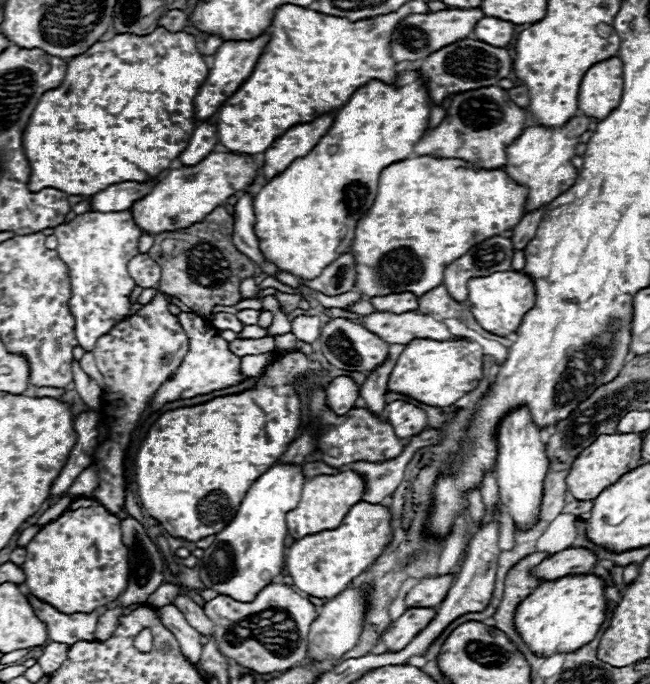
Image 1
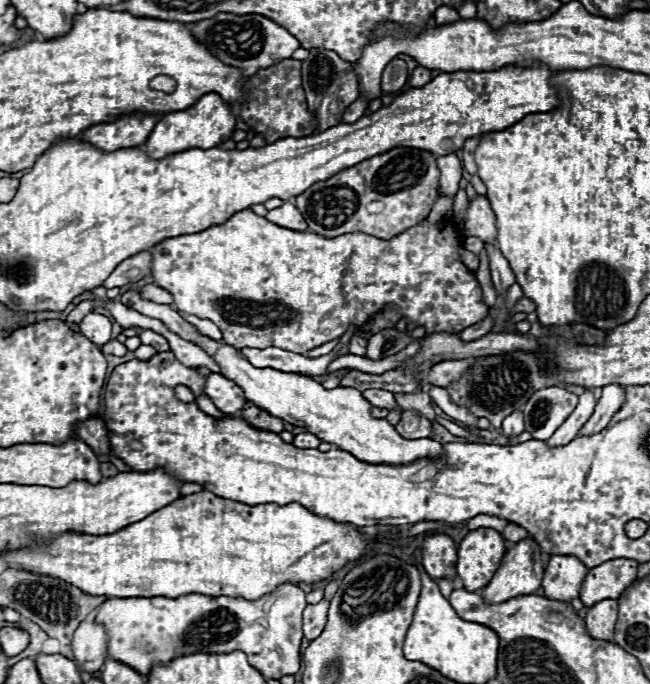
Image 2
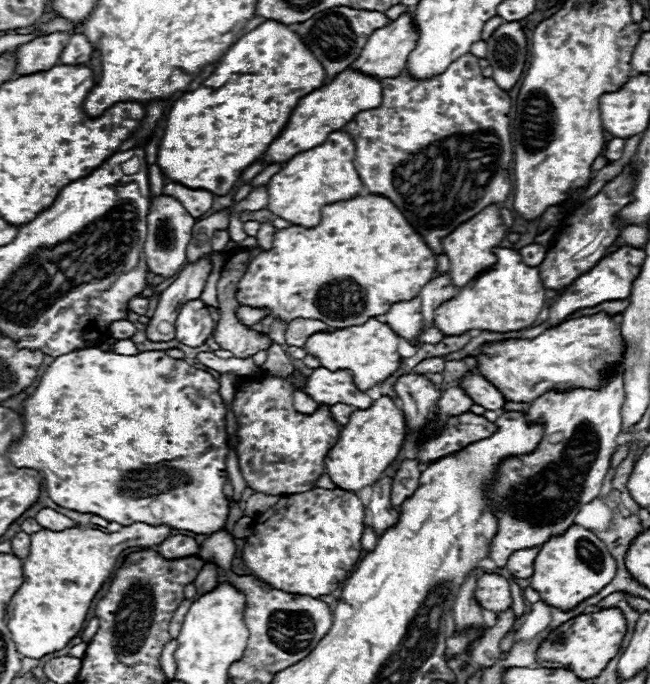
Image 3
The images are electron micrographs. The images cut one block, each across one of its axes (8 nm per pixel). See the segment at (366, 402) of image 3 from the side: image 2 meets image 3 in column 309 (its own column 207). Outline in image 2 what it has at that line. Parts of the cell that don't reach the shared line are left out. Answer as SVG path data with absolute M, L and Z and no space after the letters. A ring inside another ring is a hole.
M210 374L206 378L204 394L210 396L216 408L222 410L224 414L236 414L244 410L244 404L246 404L246 398L240 386L236 386L232 380L224 378L222 374Z

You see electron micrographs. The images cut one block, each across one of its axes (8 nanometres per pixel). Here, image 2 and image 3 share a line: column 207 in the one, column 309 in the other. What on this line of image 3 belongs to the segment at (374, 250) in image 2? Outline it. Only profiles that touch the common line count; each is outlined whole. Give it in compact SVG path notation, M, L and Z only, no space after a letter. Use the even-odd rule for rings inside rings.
M362 194L350 200L340 200L340 202L332 202L328 206L324 206L322 210L322 220L320 226L316 228L302 228L302 226L290 226L284 230L278 230L274 234L274 244L272 250L268 252L260 252L250 264L248 270L244 274L244 278L238 282L238 302L242 306L252 306L252 308L270 308L272 316L282 318L286 322L290 322L292 318L312 318L312 320L322 320L324 324L328 324L330 328L348 328L348 326L360 326L370 318L376 318L380 314L386 314L390 310L392 304L396 302L404 302L404 300L412 300L420 294L422 286L426 286L432 278L436 278L436 268L438 268L438 256L428 248L428 244L424 242L424 238L410 226L410 222L404 218L404 214L394 206L394 202L390 202L386 196L380 194Z

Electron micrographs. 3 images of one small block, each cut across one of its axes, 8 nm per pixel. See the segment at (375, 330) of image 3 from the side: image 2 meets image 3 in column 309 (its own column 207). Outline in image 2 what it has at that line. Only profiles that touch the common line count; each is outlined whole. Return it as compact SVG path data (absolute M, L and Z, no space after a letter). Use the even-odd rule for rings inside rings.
M136 290L124 292L120 296L120 302L134 308L136 312L140 312L144 316L162 320L168 326L168 330L172 330L180 338L184 338L188 342L194 342L200 348L204 348L220 364L222 374L226 378L232 378L244 390L246 398L250 402L254 402L258 408L266 410L270 416L282 418L284 422L290 422L294 426L302 426L306 432L316 434L322 442L336 444L340 450L350 452L352 456L356 456L362 462L404 466L404 464L412 464L412 462L422 460L422 458L442 458L444 456L444 450L442 450L440 442L430 440L430 438L406 440L394 430L394 426L386 418L374 418L372 416L372 404L368 400L364 400L364 396L354 388L338 386L338 388L326 390L326 388L322 388L320 382L316 382L308 376L302 376L302 374L278 372L278 370L272 370L272 368L256 368L246 358L242 358L232 346L210 340L210 338L198 334L168 304L156 304L152 300L146 300Z

